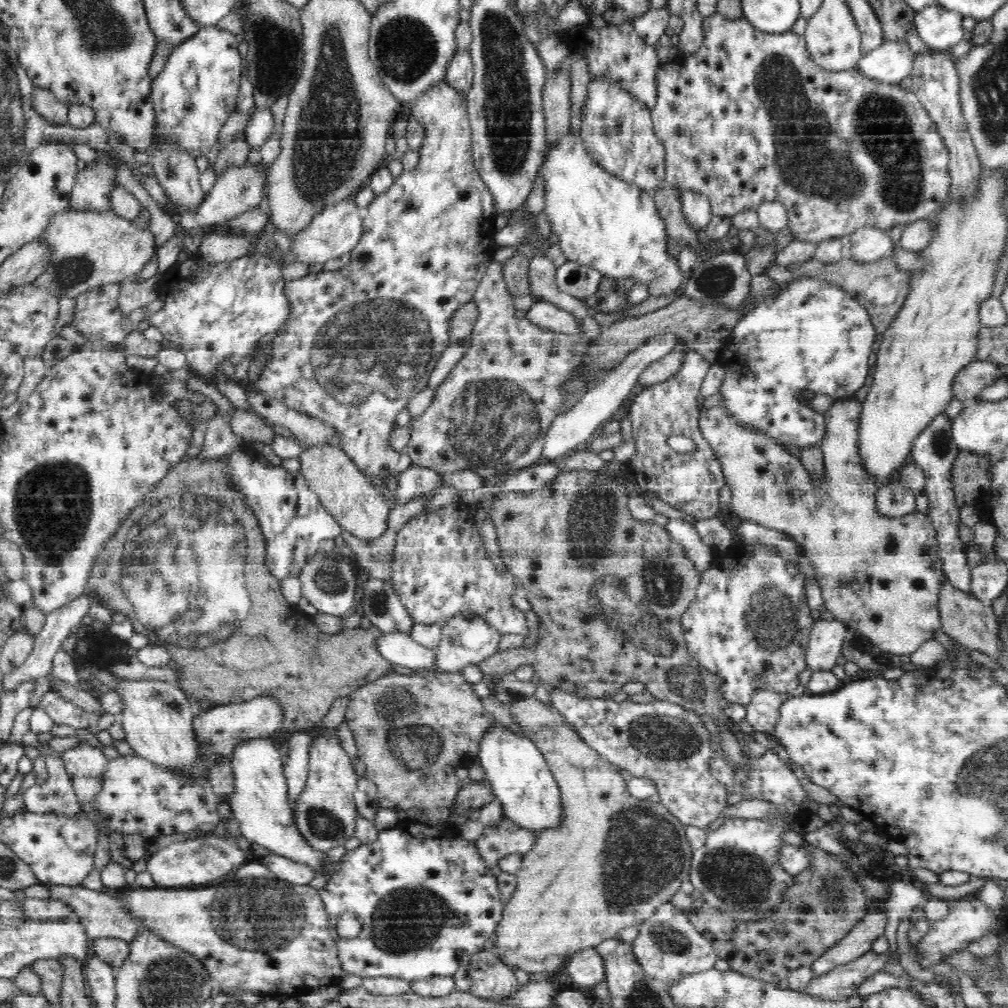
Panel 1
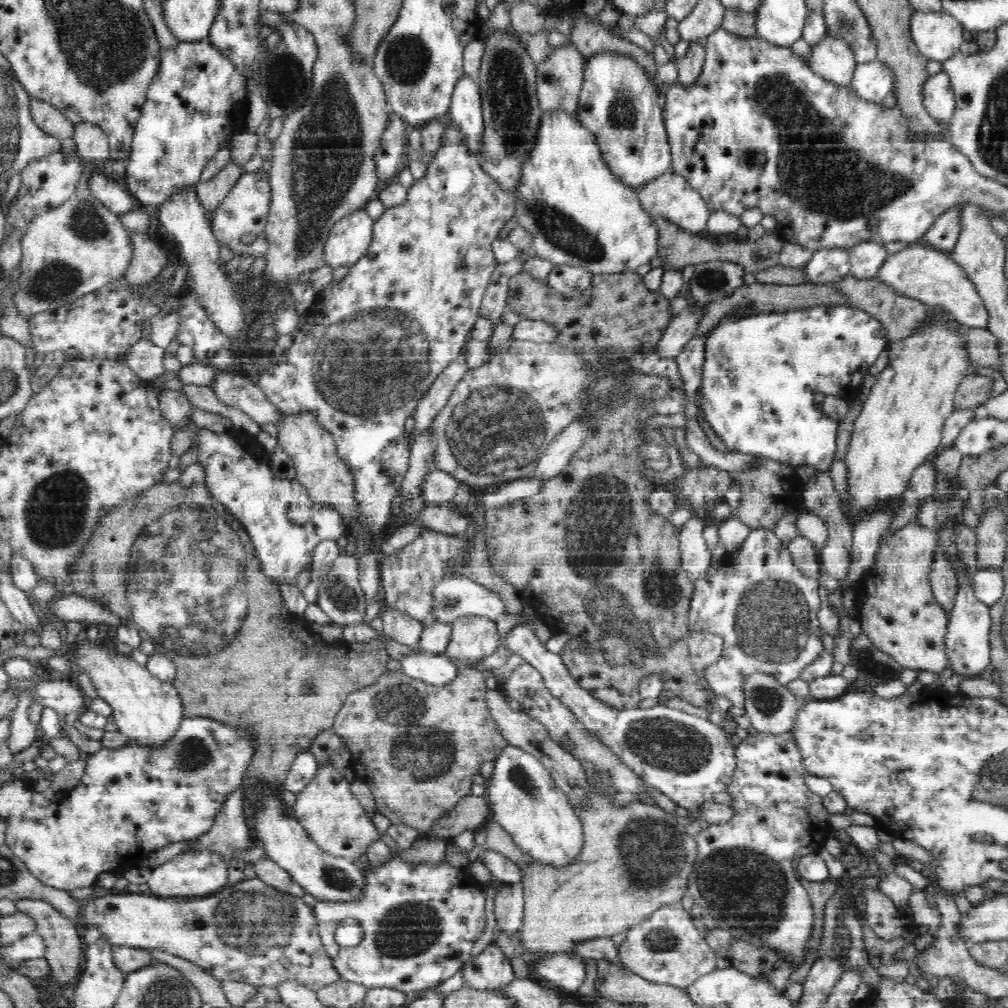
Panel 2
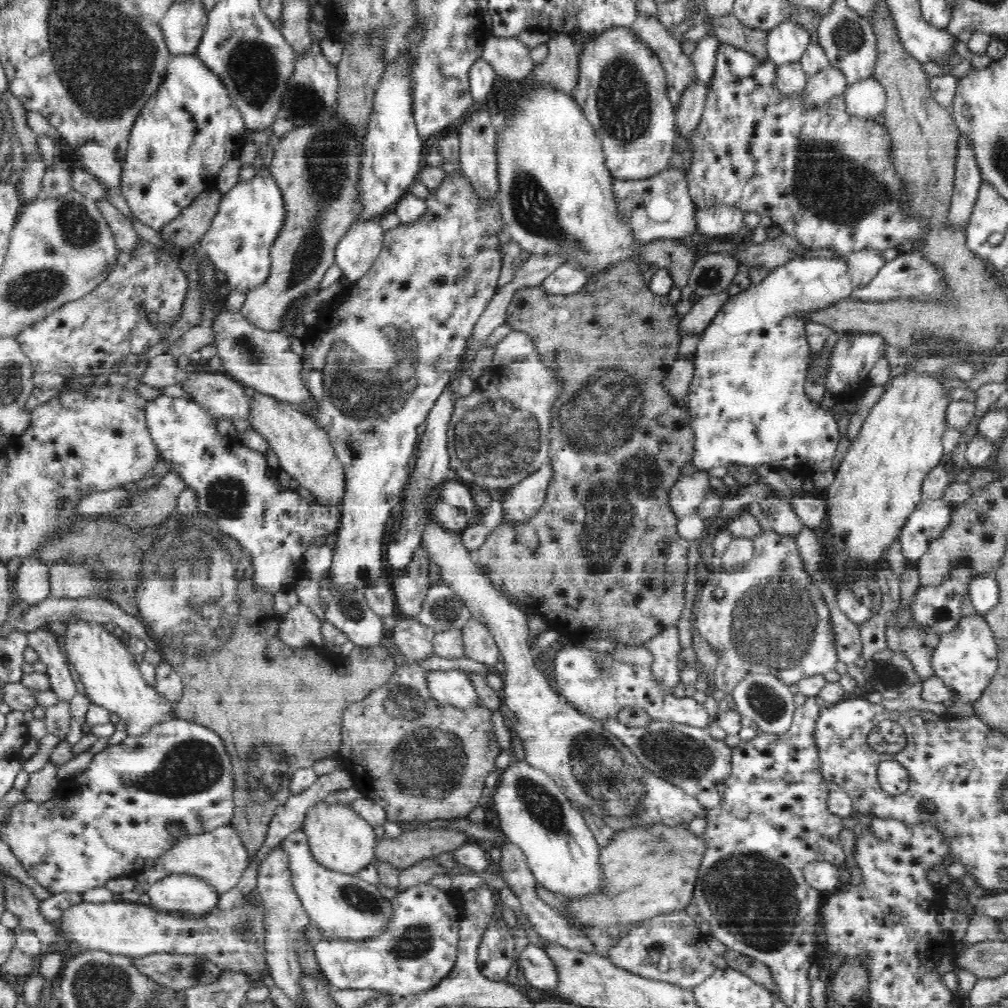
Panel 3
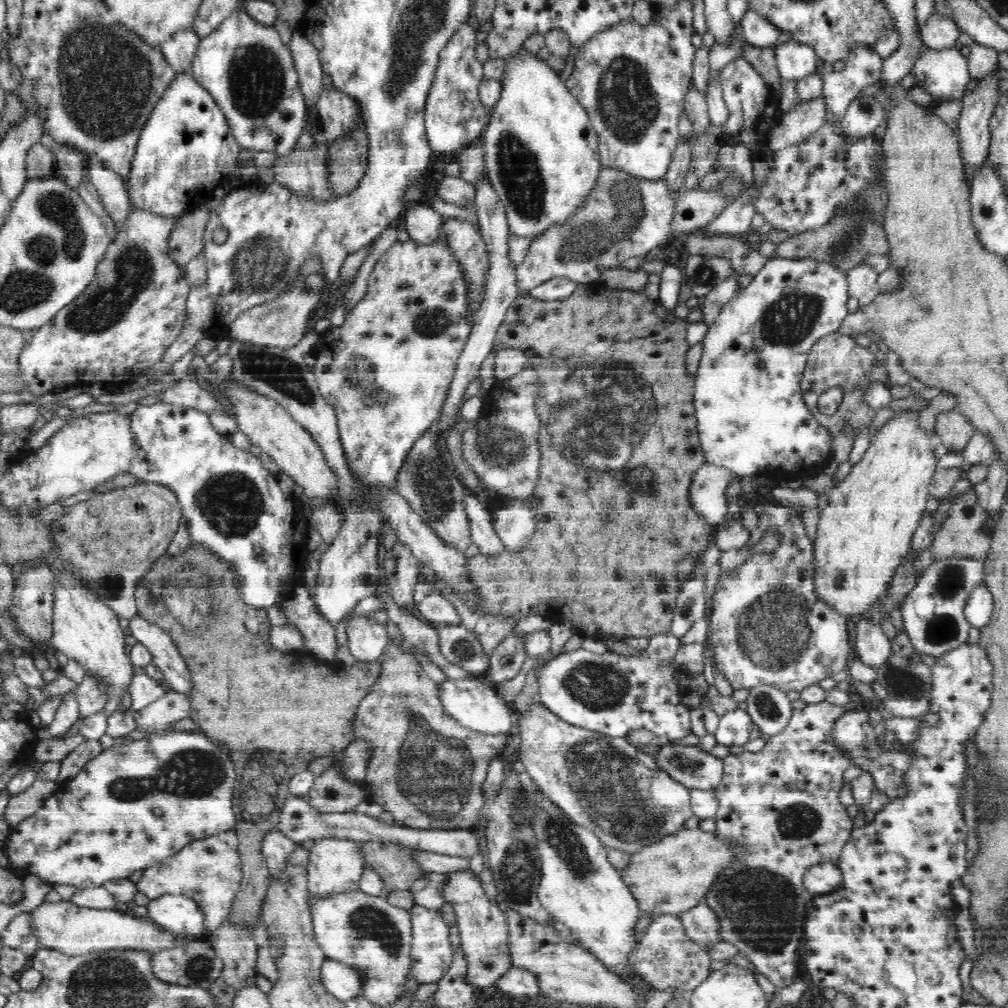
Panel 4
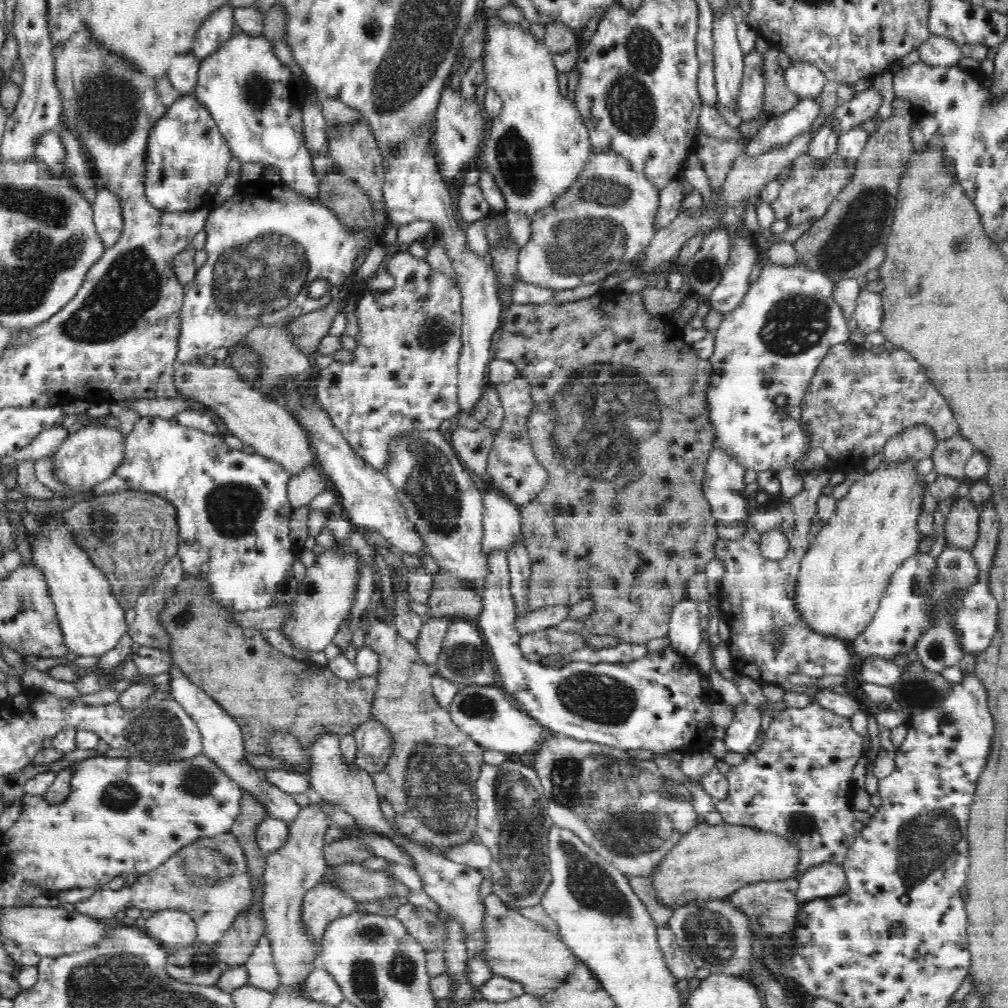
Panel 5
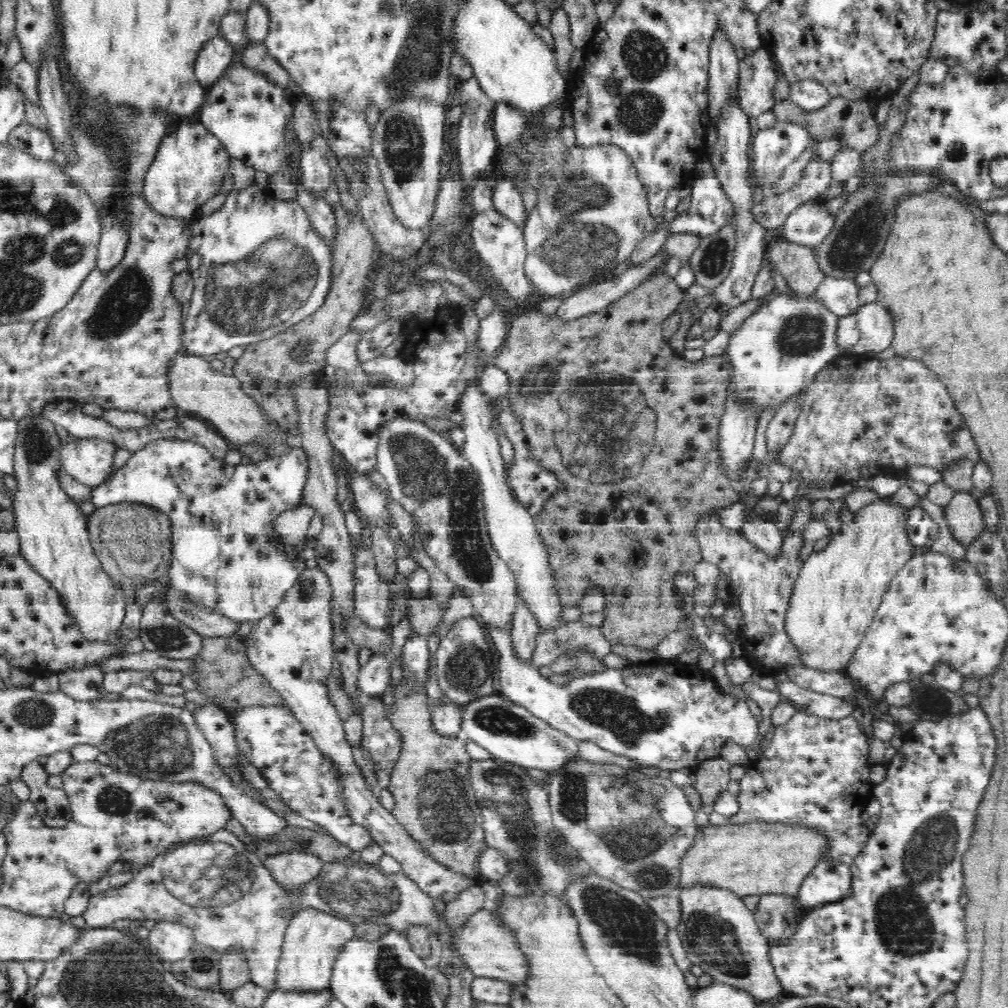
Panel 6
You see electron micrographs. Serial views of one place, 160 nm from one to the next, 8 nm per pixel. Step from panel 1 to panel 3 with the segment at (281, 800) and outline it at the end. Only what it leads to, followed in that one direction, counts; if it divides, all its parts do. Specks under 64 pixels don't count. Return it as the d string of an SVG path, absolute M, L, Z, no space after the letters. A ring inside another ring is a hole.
M302 829L286 837L280 846L289 854L294 891L300 897L310 922L316 924L322 936L358 942L380 936L385 931L391 904L375 886L357 875L340 875L319 867L314 858L311 858L310 846Z

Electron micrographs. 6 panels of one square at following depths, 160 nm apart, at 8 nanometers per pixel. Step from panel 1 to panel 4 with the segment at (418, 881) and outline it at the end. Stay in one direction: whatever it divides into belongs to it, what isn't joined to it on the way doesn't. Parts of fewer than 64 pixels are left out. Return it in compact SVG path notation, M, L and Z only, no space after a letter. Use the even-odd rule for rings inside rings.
M417 903L407 910L412 923L412 946L410 946L411 971L410 980L417 985L437 982L451 967L453 959L452 944L450 944L450 932L448 924L440 911L429 910ZM330 958L324 959L319 977L326 992L339 1001L347 1001L359 996L361 978L348 966L340 962L333 962Z

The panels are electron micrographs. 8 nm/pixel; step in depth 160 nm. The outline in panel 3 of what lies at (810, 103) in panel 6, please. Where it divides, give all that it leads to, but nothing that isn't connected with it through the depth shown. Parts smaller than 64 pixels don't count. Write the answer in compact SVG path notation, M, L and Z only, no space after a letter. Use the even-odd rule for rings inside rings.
M788 16L785 22L767 33L767 56L777 67L787 62L800 61L809 44L810 32L800 24L792 22Z

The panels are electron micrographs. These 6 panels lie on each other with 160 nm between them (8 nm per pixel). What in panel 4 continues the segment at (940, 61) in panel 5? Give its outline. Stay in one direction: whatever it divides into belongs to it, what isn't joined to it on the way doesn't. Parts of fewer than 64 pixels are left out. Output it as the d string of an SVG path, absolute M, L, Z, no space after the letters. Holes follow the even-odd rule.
M934 11L921 28L920 37L922 37L922 43L925 47L938 50L954 47L960 32L958 25L952 19Z

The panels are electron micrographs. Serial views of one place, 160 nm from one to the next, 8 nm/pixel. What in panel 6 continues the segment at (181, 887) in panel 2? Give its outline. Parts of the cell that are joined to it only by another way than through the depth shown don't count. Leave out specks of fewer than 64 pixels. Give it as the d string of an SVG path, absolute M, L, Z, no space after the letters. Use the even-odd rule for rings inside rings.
M156 923L149 933L146 944L149 949L159 954L167 966L170 966L171 962L188 959L196 946L194 931L183 924Z

